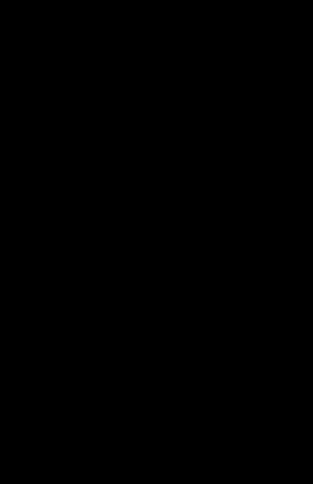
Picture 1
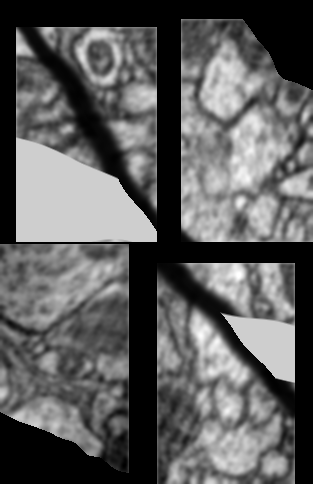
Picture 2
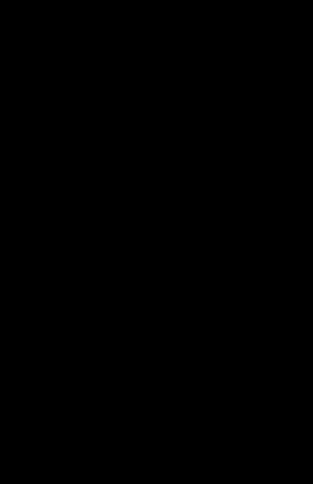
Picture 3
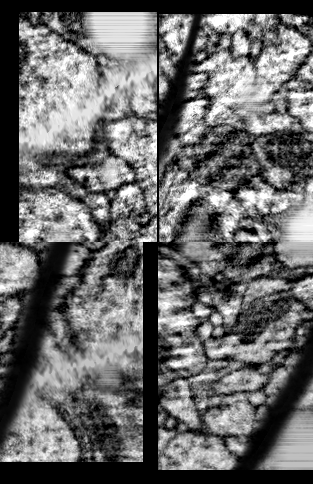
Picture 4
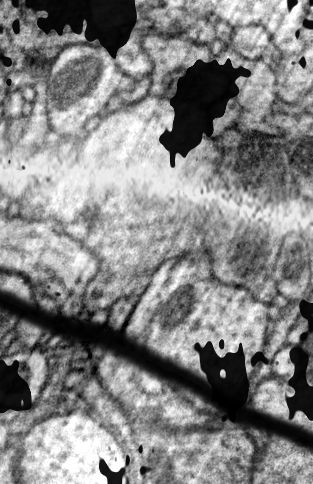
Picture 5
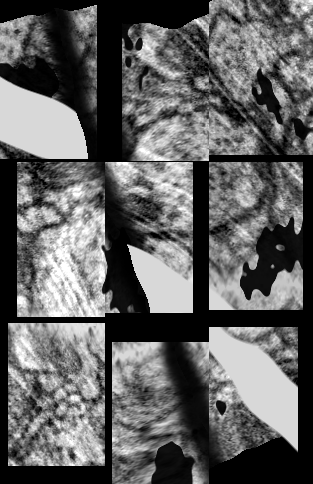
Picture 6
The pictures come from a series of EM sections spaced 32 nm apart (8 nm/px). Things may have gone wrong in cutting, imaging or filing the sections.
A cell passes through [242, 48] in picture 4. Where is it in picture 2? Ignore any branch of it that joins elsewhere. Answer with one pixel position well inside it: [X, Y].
[271, 466]

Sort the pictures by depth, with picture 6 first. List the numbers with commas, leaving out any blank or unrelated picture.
6, 4, 2, 5

